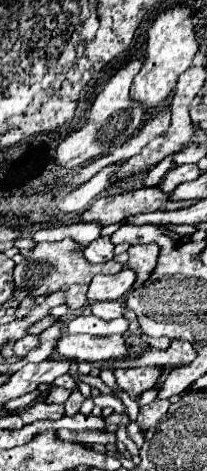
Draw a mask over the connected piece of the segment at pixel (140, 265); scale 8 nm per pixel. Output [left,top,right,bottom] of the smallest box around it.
[126,244,158,290]

